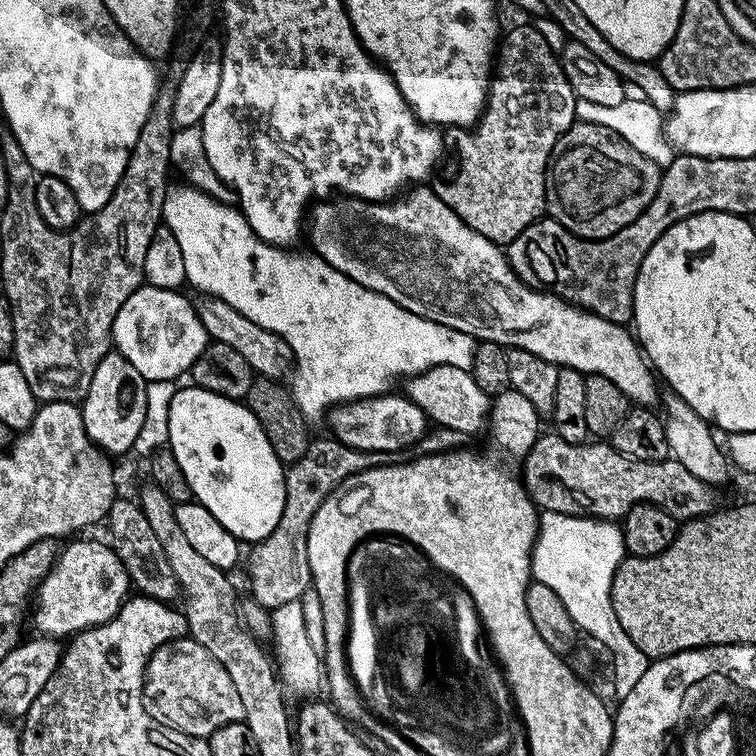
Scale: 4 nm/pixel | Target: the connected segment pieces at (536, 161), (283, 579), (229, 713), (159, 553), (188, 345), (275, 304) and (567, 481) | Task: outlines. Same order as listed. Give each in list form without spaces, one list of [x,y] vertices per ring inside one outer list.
[[[531,23],[510,29],[498,40],[484,111],[474,127],[461,131],[464,133],[457,138],[456,156],[460,165],[452,180],[435,185],[438,198],[442,198],[442,202],[446,202],[446,206],[450,206],[450,210],[470,226],[470,230],[478,230],[482,238],[490,238],[495,244],[508,245],[522,234],[522,230],[526,230],[526,226],[545,215],[544,172],[548,168],[548,159],[554,150],[554,142],[558,142],[558,138],[566,134],[569,126],[577,120],[577,98],[560,65],[559,55]]]
[[[335,438],[327,439],[309,439],[306,454],[302,454],[298,462],[287,465],[284,478],[286,502],[282,518],[278,518],[278,526],[270,530],[266,539],[257,540],[251,545],[252,557],[248,560],[248,572],[252,575],[250,596],[264,609],[273,610],[286,602],[299,600],[302,593],[312,587],[310,558],[306,554],[310,522],[318,506],[322,506],[334,489],[339,488],[349,476],[367,471],[364,464],[368,464],[368,452],[360,452]]]
[[[181,638],[171,640],[157,648],[155,654],[148,659],[148,669],[144,671],[144,699],[157,720],[162,724],[169,724],[188,736],[207,738],[215,734],[218,729],[227,724],[239,724],[244,719],[242,697],[234,686],[230,674],[222,670],[222,666],[210,654],[210,650],[202,647],[197,640]]]
[[[118,496],[113,500],[108,511],[107,524],[110,532],[109,543],[125,566],[131,585],[141,595],[148,596],[152,600],[173,603],[174,598],[177,599],[181,593],[180,584],[170,568],[170,562],[166,559],[166,552],[162,549],[158,536],[151,529],[150,522],[147,521],[139,503],[133,499],[130,501],[124,499],[123,496]]]
[[[144,284],[135,288],[122,302],[122,310],[112,323],[112,344],[142,378],[175,381],[189,371],[192,363],[210,343],[206,330],[196,313],[196,304],[184,297],[183,291],[174,288],[155,288]]]
[[[193,186],[183,187],[169,187],[164,199],[162,224],[163,227],[171,230],[172,236],[178,242],[178,250],[182,250],[182,262],[186,262],[187,283],[189,285],[193,284],[198,290],[197,293],[206,296],[217,296],[222,302],[228,302],[230,306],[234,306],[234,310],[238,310],[238,314],[246,314],[246,318],[250,318],[250,322],[258,322],[258,326],[262,326],[284,339],[286,346],[290,346],[294,361],[294,367],[290,372],[290,381],[292,380],[290,391],[292,397],[296,399],[297,406],[300,407],[301,414],[305,418],[313,418],[312,416],[320,415],[320,417],[323,417],[325,413],[335,408],[336,405],[346,404],[349,400],[365,400],[367,396],[379,396],[387,393],[391,389],[388,387],[399,376],[401,378],[417,376],[419,372],[425,372],[434,366],[442,366],[443,364],[471,369],[474,362],[474,354],[476,353],[477,341],[470,334],[462,334],[462,330],[450,330],[450,326],[442,326],[438,322],[430,322],[430,318],[422,318],[418,314],[410,314],[410,310],[398,306],[398,302],[394,302],[390,298],[386,298],[382,294],[378,294],[374,290],[370,290],[366,286],[346,278],[346,274],[334,270],[334,266],[330,266],[315,254],[308,255],[309,257],[299,256],[298,253],[292,252],[296,250],[289,250],[287,247],[275,244],[267,244],[265,240],[258,238],[254,234],[254,230],[246,222],[246,218],[240,212],[239,207],[232,204],[224,204],[222,201],[216,200],[215,197],[209,196],[202,189]]]
[[[541,434],[522,463],[524,489],[537,509],[546,512],[616,522],[638,504],[658,504],[677,522],[683,522],[706,516],[717,507],[717,489],[694,478],[676,460],[638,461],[617,452],[608,442],[571,444],[555,434]]]

